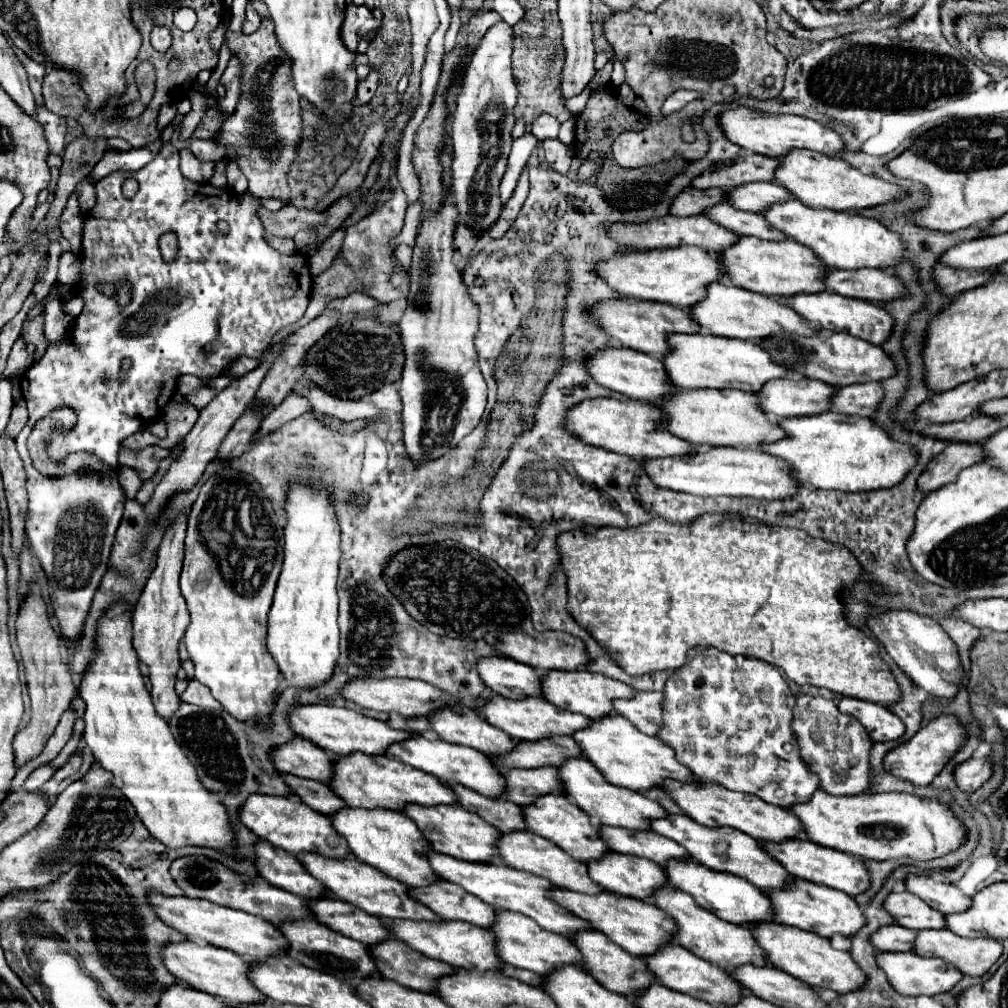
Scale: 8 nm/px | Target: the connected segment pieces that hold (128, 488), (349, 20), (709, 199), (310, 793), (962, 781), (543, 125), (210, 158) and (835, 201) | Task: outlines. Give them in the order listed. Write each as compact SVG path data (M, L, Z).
M120 467L118 479L120 479L120 485L122 485L122 489L126 491L126 497L128 497L128 499L132 499L132 497L136 495L136 491L142 487L140 475L138 475L132 467Z
M346 5L346 17L340 29L340 39L344 41L344 47L350 51L356 51L356 45L362 37L374 37L370 33L376 33L380 29L380 23L374 19L372 11L366 5Z
M686 187L670 205L670 215L700 215L706 207L724 201L724 189L694 189Z
M282 773L286 785L290 787L290 791L294 795L300 797L302 803L306 803L308 807L316 809L322 815L332 815L334 811L346 807L344 801L340 801L340 797L336 797L328 785L320 783L320 781L312 781L312 779L304 779L304 777L296 777L292 773Z
M968 759L954 769L954 781L960 791L972 793L976 791L988 777L992 775L988 759Z
M540 113L534 123L532 123L532 131L538 139L550 139L550 137L556 137L558 135L558 129L560 129L560 123L548 115L548 113Z
M198 139L190 143L190 151L204 163L214 163L218 159L224 157L224 149L220 143L212 141L212 139Z
M790 149L778 157L778 167L774 169L774 183L782 185L794 199L814 209L834 209L834 211L854 211L862 207L874 207L888 201L902 199L906 189L896 183L882 181L872 175L864 175L840 157L828 157L824 153L808 149Z

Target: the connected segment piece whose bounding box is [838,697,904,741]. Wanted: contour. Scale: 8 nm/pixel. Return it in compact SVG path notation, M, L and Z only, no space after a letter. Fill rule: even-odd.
M842 697L838 701L838 709L858 719L864 725L866 733L872 737L872 741L894 741L904 733L904 723L884 705L854 697Z

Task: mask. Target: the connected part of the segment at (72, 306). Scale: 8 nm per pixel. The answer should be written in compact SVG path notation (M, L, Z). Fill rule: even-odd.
M80 297L62 301L62 311L64 311L68 317L78 317L80 311L82 311L82 301L80 301Z

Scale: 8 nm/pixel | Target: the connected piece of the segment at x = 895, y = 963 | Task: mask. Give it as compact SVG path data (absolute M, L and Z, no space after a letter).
M912 951L906 953L876 953L878 967L886 973L888 983L898 991L900 995L938 995L944 991L950 991L962 977L958 969L952 965L940 961L940 959L930 959L930 957L918 957Z

